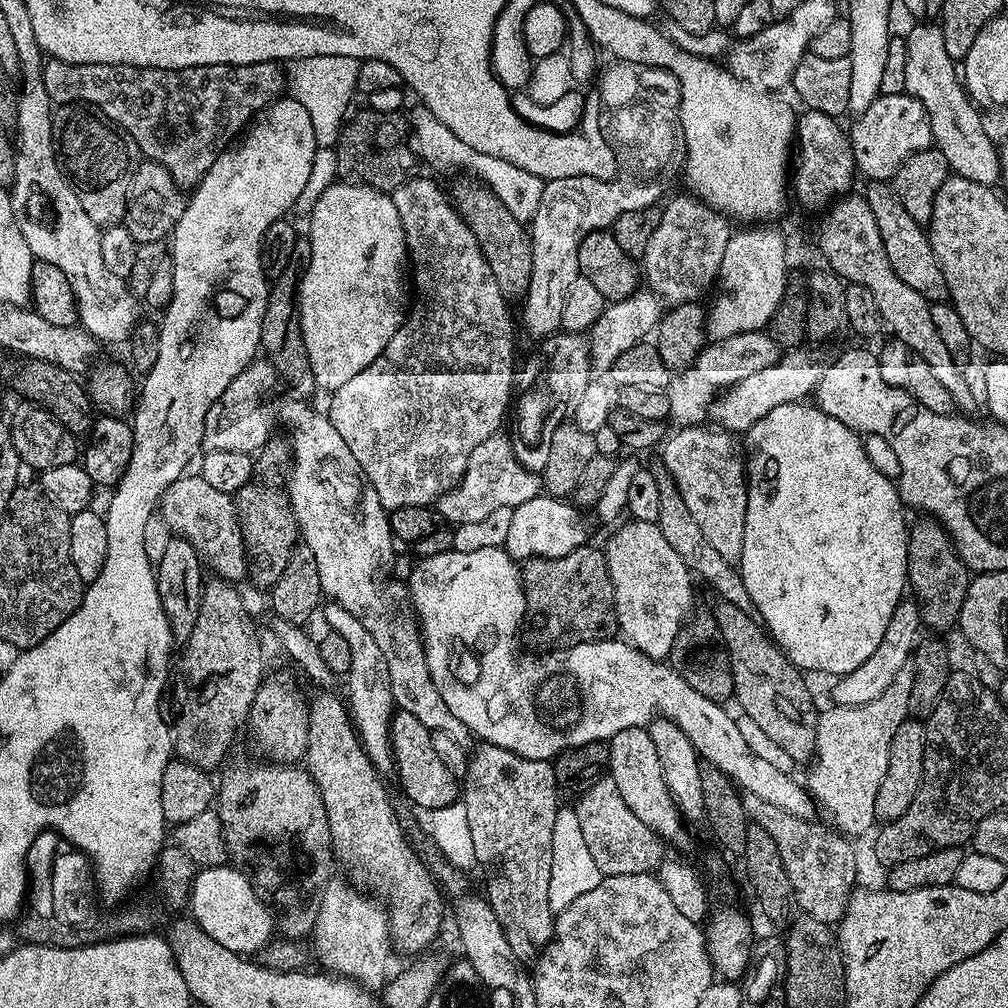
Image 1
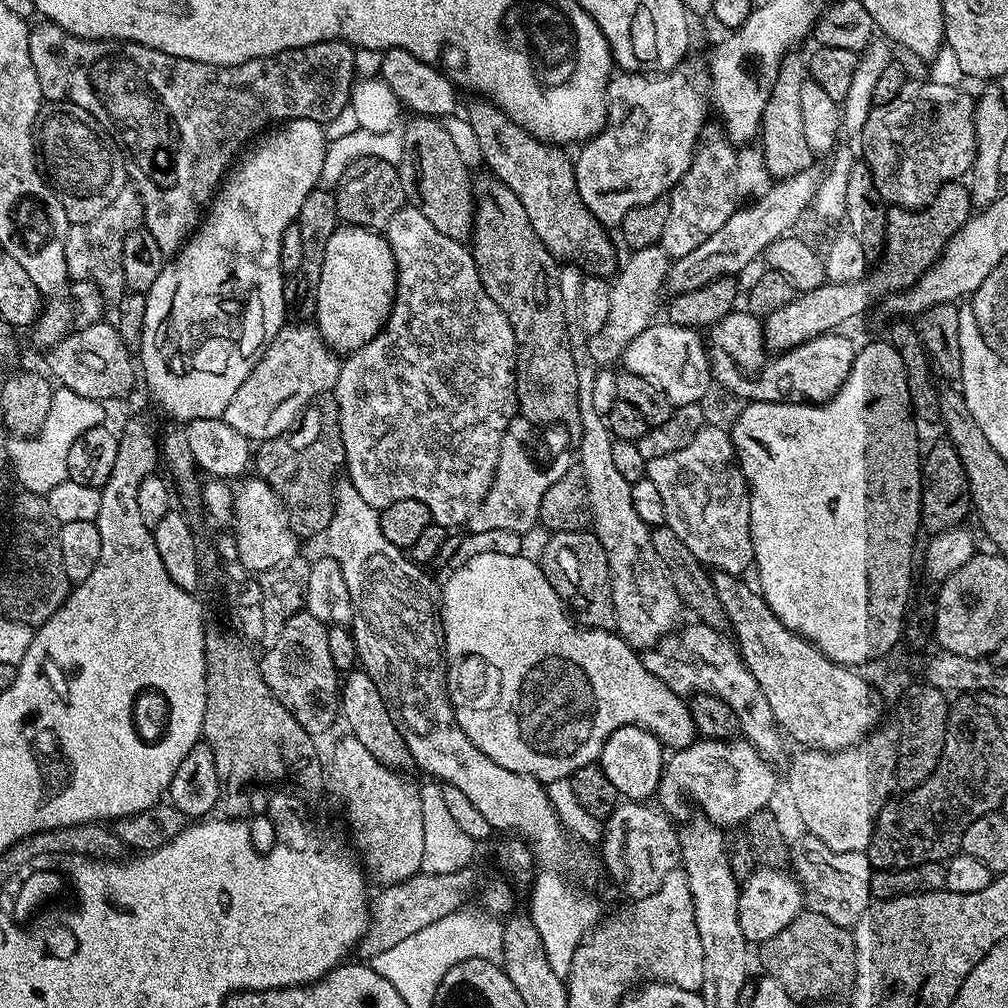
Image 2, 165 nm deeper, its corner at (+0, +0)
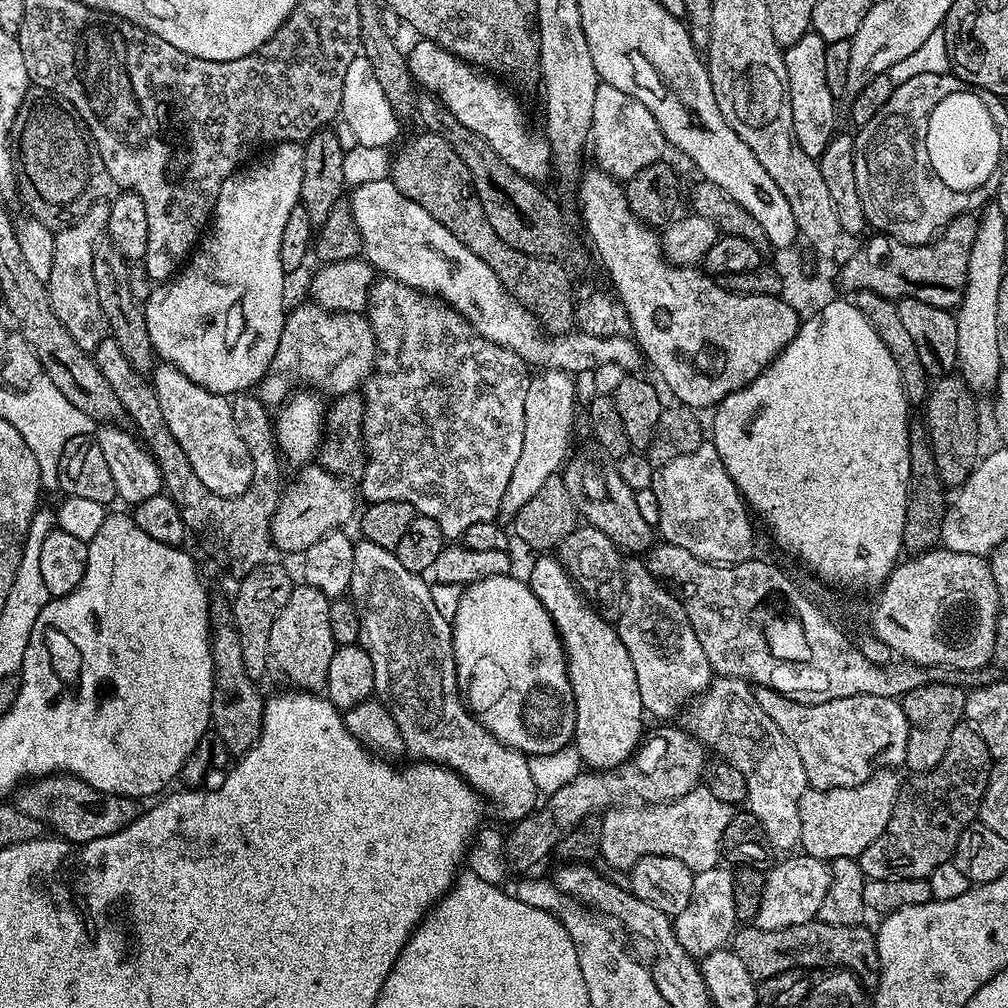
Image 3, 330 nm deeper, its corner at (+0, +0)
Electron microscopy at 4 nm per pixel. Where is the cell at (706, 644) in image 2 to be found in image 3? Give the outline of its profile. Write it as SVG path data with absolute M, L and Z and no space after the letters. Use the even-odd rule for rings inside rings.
M717 675L712 680L708 688L695 702L687 705L683 713L683 727L696 740L704 745L705 749L721 752L723 759L729 764L733 764L738 770L742 770L742 778L746 778L746 790L748 799L746 801L747 811L758 818L758 822L764 830L767 843L773 844L776 848L795 849L800 843L800 819L798 818L798 806L802 794L807 792L810 785L806 778L806 770L802 766L802 758L798 758L798 750L778 730L778 726L758 706L756 693L753 685L747 680L740 679L739 676L722 676Z

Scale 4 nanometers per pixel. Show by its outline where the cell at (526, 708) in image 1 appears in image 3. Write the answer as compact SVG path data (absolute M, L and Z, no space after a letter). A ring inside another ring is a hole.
M509 574L494 578L482 578L463 589L452 630L454 658L456 659L456 681L468 711L475 716L477 722L486 726L486 730L490 730L490 734L494 734L494 738L498 738L506 746L524 753L527 757L554 754L555 751L568 746L576 734L576 705L572 702L572 687L568 681L568 662L564 658L564 645L560 642L560 633L554 626L552 616L542 606L542 602L533 594L527 583L523 579L515 580L514 577L515 575Z

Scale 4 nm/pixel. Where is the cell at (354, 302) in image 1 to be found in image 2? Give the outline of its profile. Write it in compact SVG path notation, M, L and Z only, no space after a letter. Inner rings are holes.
M341 223L324 242L322 278L314 323L328 347L337 354L351 354L384 327L396 296L396 263L387 235L357 224Z

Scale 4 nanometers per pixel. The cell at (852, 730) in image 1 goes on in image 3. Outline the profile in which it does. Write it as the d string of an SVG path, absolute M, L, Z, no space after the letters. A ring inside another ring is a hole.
M892 770L876 772L866 782L853 788L831 788L825 792L809 787L802 794L798 806L799 847L807 855L825 862L838 858L859 858L862 850L866 850L866 846L870 846L870 842L886 830L886 822L890 822L890 814L902 787L902 780L896 775Z

